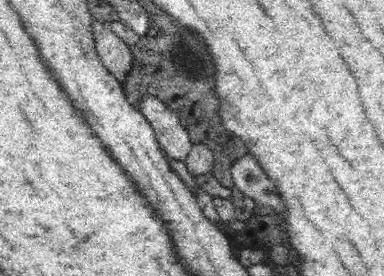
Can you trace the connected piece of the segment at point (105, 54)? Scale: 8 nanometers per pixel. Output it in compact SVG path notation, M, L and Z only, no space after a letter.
M92 21L95 49L102 64L122 82L132 66L130 47L106 23Z

